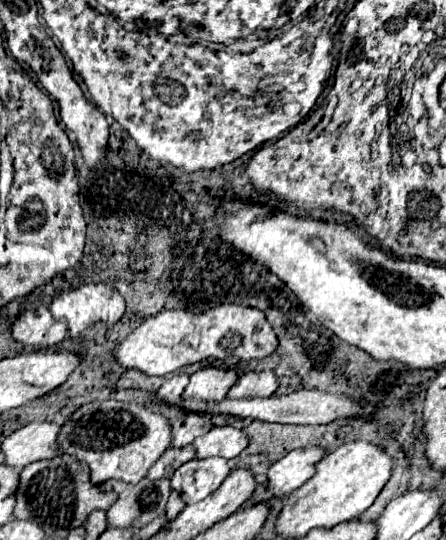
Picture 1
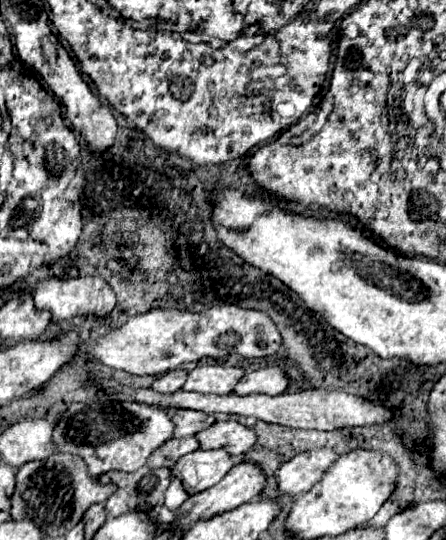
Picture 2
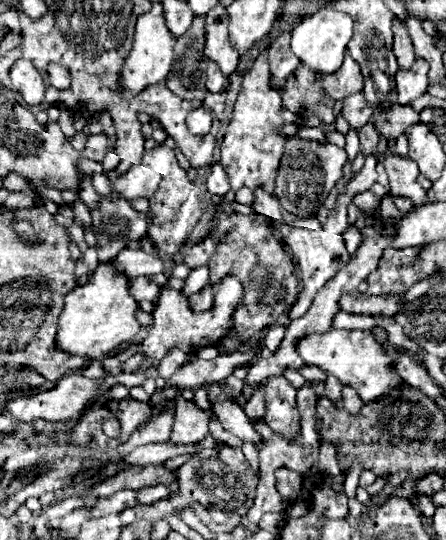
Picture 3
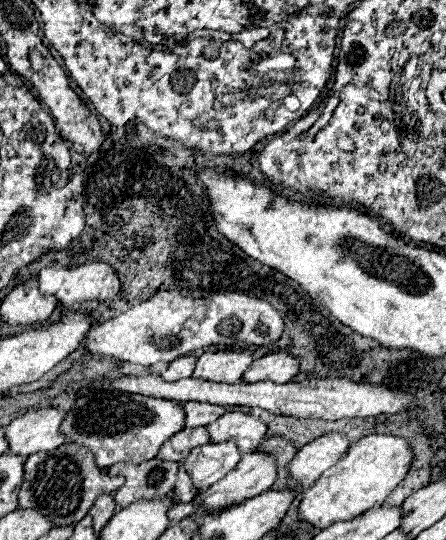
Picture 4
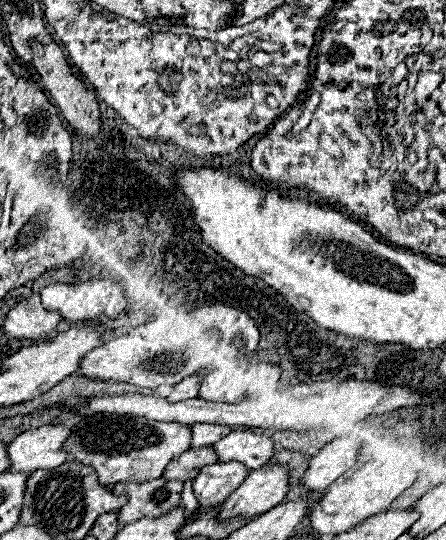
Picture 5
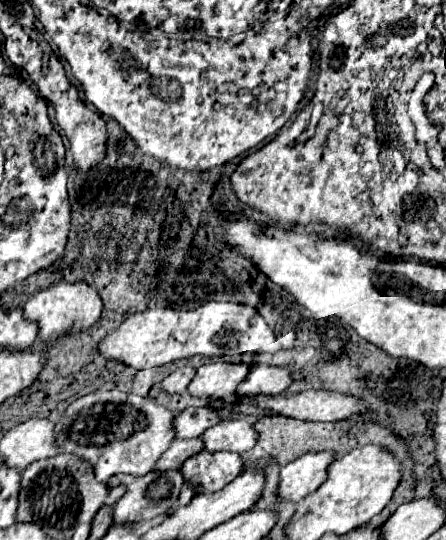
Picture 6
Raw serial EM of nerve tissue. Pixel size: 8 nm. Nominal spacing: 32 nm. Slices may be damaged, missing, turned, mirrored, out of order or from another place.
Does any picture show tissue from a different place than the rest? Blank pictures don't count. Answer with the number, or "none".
3

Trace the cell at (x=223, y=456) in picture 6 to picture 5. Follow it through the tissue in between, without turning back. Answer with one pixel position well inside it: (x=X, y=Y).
(x=215, y=482)

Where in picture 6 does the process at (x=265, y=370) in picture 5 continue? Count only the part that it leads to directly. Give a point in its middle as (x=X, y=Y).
(x=262, y=381)

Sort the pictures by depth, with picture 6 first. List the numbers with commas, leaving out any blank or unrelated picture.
6, 1, 2, 4, 5

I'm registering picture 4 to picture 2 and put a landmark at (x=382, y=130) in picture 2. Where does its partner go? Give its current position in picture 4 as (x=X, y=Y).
(x=386, y=122)

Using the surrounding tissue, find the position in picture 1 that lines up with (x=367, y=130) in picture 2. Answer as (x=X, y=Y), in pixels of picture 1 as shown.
(x=369, y=124)

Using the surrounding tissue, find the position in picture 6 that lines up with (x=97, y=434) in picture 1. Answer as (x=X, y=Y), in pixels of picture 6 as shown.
(x=100, y=428)

